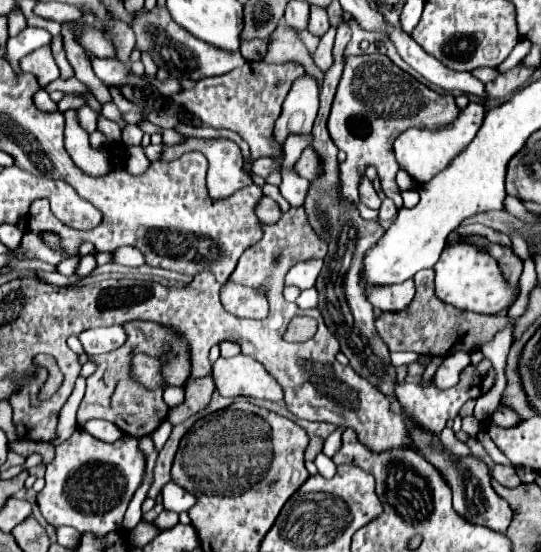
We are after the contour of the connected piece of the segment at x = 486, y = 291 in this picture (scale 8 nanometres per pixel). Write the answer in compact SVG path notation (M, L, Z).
M448 244L434 266L436 272L436 296L460 310L472 312L502 312L510 308L516 298L514 286L510 286L498 266L498 260L488 252L470 244Z

